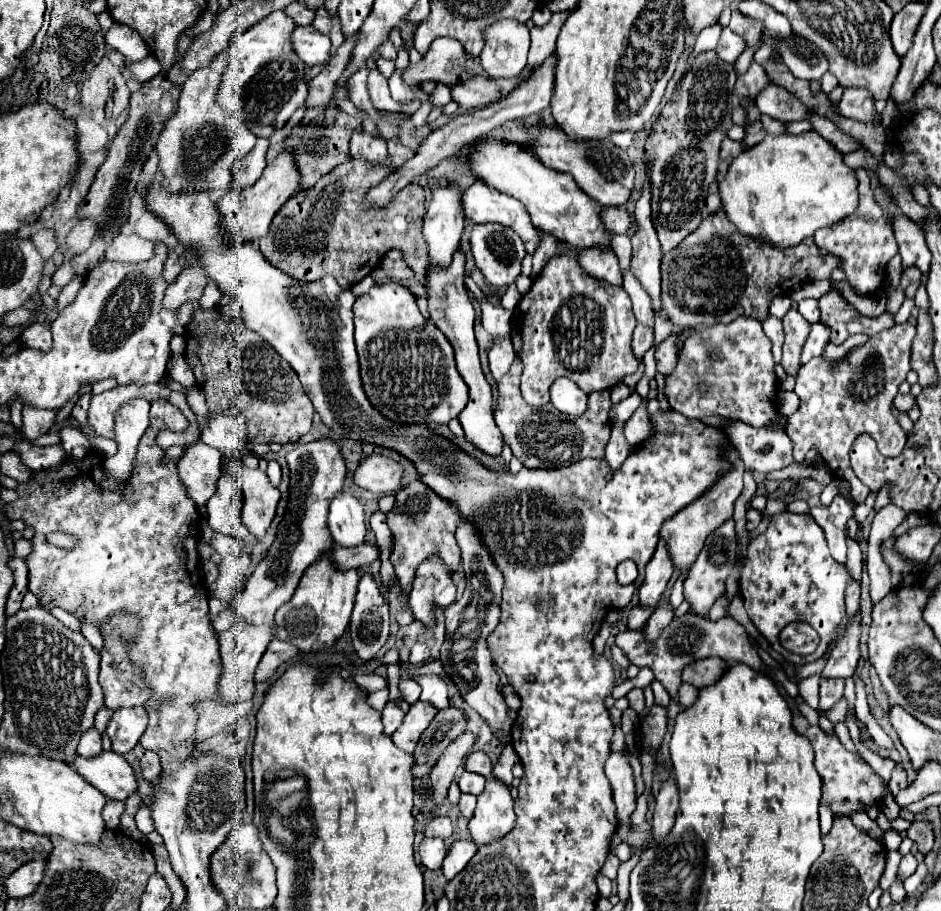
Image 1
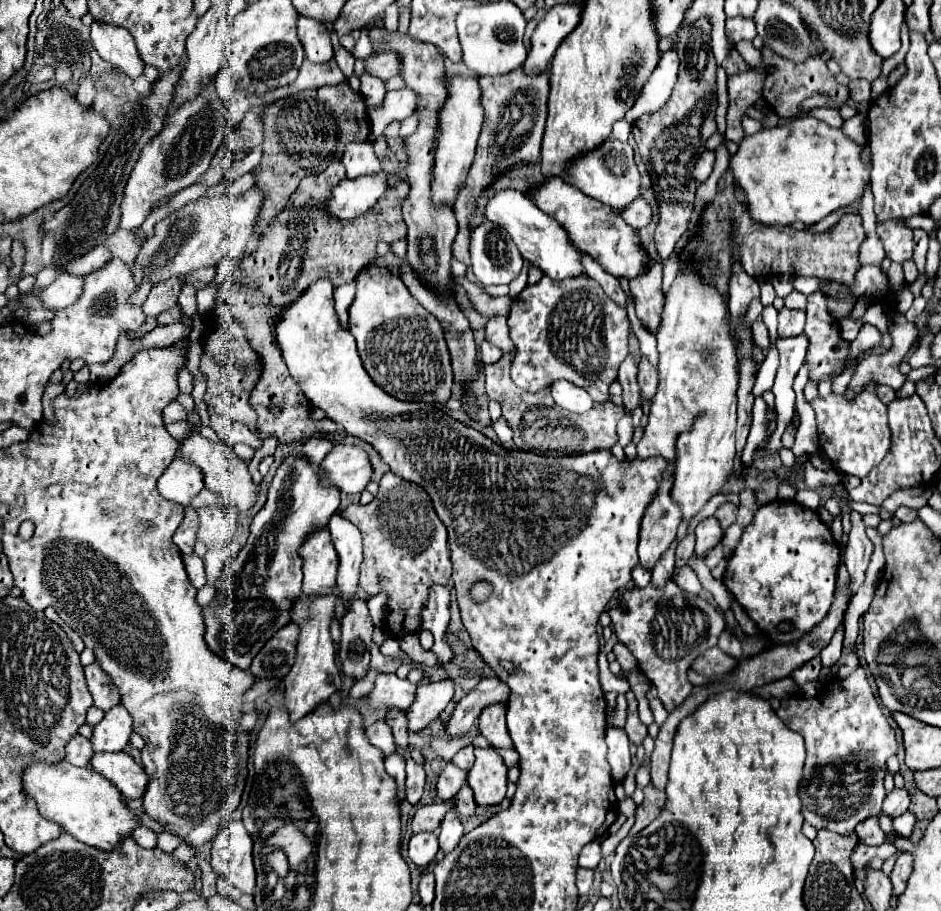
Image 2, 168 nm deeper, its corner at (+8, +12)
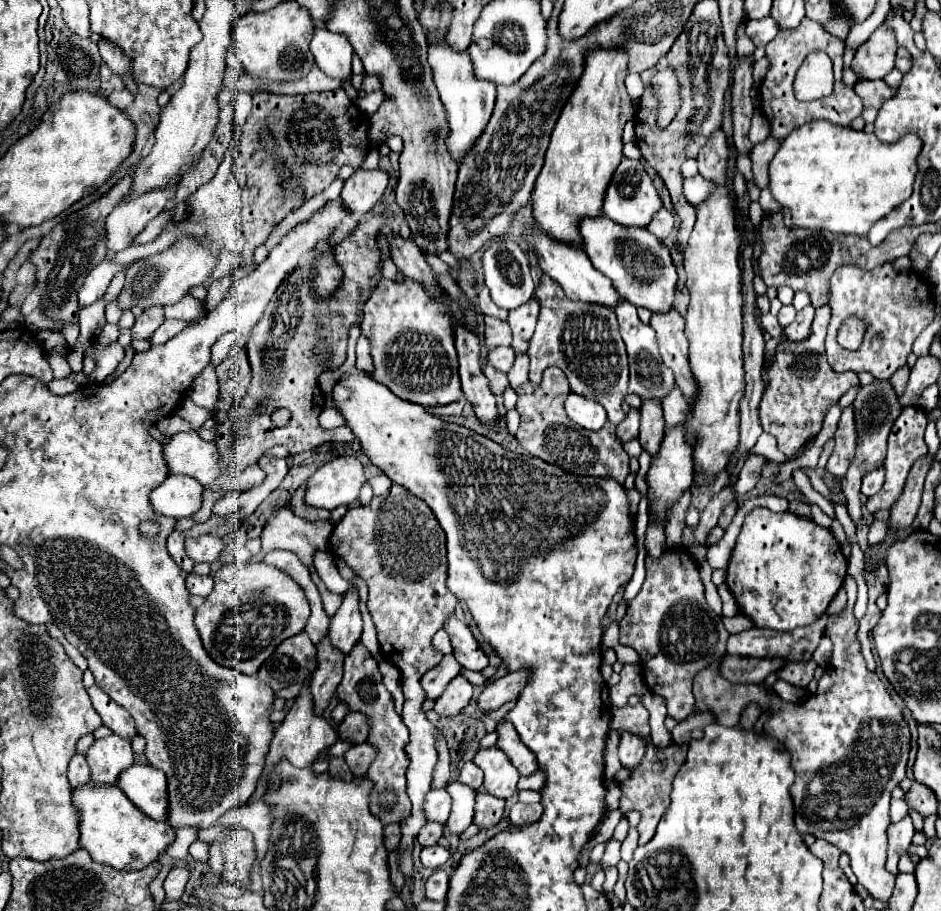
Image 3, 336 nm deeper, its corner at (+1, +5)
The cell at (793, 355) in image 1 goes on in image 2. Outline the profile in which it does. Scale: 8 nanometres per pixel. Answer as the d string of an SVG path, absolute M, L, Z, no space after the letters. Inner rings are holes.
M780 308L778 310L778 336L788 338L788 336L798 336L804 332L804 320L806 312L804 310L790 310L790 308Z

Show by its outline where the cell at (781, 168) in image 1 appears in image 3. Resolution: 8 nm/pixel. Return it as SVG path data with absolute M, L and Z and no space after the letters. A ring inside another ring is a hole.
M823 119L809 121L791 131L769 163L769 189L791 211L797 227L867 235L877 219L913 193L921 147L917 135L903 135L897 143L881 143L875 133L855 131Z

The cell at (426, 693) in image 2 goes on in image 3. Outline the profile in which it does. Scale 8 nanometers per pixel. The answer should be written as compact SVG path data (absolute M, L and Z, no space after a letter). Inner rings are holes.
M457 675L443 691L443 695L437 699L435 711L437 715L457 715L461 713L463 707L469 705L471 697L473 697L473 685L463 675Z

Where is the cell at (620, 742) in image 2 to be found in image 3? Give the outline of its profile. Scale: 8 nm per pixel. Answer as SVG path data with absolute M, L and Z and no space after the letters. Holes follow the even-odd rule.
M623 733L621 743L619 743L619 759L623 767L637 767L637 763L643 759L647 749L647 739L639 737L635 733Z

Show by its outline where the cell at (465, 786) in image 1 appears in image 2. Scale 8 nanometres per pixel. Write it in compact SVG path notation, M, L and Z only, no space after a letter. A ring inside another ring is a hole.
M446 764L446 768L442 770L440 778L438 778L438 796L442 800L450 800L466 782L466 772L462 772L460 768L454 768L454 764Z

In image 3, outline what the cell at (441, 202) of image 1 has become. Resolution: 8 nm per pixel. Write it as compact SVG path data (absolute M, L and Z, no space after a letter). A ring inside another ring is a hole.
M443 1L439 9L441 9L439 27L435 31L427 31L429 65L433 69L435 85L439 89L441 101L443 101L447 115L449 115L451 135L447 139L447 147L453 153L453 157L461 163L461 159L469 153L469 149L479 139L479 135L483 133L485 125L491 119L493 103L495 103L495 85L489 83L489 81L477 81L475 75L473 75L473 63L469 59L469 53L467 51L455 51L453 47L447 45L445 35L449 31L449 23L451 23L451 3Z

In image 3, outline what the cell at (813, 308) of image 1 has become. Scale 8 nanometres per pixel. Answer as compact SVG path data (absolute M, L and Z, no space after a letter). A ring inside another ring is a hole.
M793 305L781 307L781 311L777 313L777 319L779 319L779 325L781 325L783 329L785 329L787 325L791 325L793 319L795 319L795 309L793 309Z

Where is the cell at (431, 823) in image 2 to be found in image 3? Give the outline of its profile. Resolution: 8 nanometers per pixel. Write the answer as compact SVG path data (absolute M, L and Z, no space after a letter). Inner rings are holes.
M425 823L425 827L419 831L417 841L423 847L429 847L429 845L437 845L441 835L443 835L443 825L439 825L439 823Z

